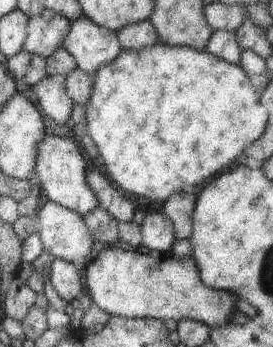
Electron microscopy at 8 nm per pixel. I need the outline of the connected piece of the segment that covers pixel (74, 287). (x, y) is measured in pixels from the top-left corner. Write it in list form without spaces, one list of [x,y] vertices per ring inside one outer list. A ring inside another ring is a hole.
[[[56,259],[50,265],[50,284],[58,292],[62,300],[71,304],[72,300],[79,299],[84,292],[82,269],[72,262],[63,259]]]

